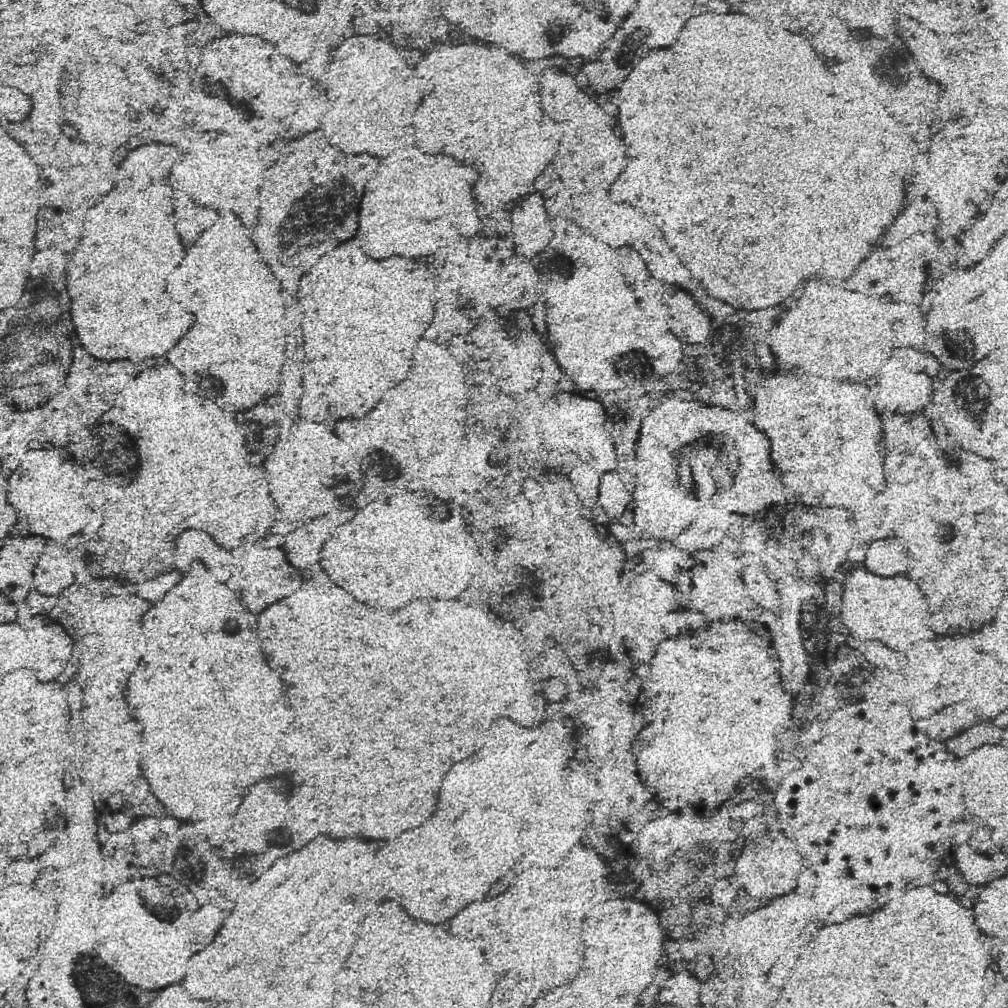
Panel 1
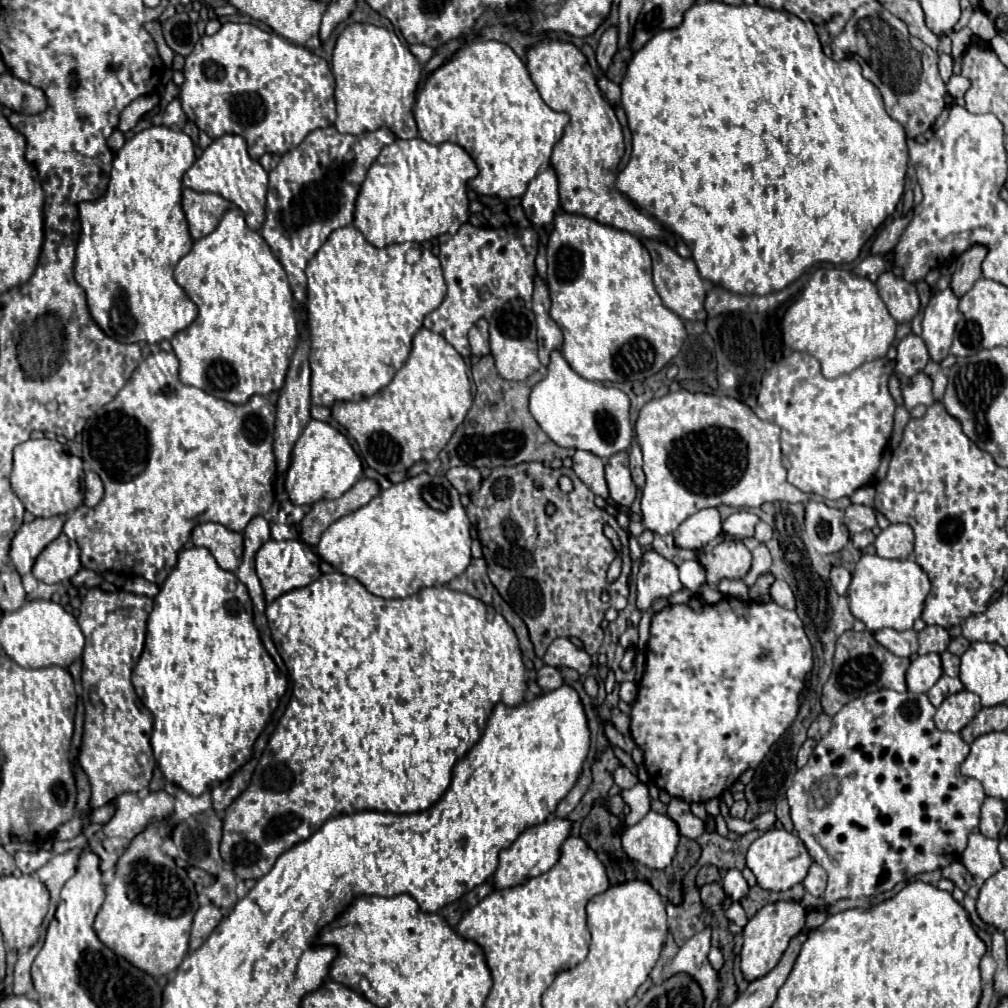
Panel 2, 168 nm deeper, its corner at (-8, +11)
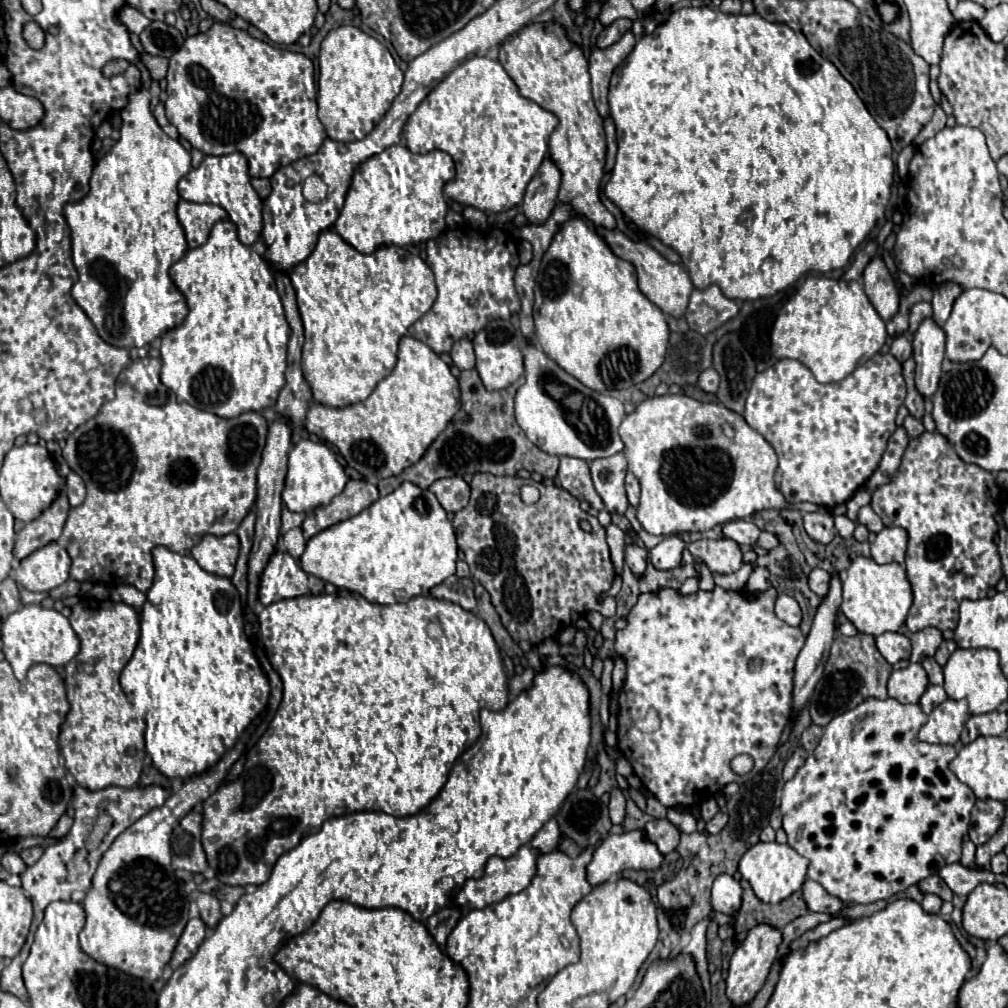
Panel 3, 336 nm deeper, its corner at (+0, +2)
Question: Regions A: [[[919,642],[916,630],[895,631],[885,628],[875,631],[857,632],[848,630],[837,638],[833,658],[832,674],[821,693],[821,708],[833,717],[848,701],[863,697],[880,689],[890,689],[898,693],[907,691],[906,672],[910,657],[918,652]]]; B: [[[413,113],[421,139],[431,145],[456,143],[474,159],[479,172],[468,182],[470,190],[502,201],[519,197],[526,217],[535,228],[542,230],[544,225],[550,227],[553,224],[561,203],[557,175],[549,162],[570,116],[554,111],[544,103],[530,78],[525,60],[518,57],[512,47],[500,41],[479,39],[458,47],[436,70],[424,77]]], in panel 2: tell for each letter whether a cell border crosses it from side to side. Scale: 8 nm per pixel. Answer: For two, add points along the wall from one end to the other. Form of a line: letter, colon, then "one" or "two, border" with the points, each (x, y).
A: two, border (873, 633), (873, 637), (889, 652), (909, 658)
B: two, border (549, 165), (527, 185), (521, 198)

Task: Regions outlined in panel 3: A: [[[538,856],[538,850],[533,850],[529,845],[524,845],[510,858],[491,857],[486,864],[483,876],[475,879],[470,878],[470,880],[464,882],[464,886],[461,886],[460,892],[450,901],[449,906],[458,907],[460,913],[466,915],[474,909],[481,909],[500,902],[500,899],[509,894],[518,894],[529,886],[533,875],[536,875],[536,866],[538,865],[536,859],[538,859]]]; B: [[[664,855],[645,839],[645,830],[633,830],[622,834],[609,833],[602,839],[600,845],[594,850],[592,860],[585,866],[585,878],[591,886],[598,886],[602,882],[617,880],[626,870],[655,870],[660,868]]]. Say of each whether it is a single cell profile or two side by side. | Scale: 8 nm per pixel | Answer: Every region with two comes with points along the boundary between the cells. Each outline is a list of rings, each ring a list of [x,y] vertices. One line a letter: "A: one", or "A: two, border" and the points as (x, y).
A: one
B: one

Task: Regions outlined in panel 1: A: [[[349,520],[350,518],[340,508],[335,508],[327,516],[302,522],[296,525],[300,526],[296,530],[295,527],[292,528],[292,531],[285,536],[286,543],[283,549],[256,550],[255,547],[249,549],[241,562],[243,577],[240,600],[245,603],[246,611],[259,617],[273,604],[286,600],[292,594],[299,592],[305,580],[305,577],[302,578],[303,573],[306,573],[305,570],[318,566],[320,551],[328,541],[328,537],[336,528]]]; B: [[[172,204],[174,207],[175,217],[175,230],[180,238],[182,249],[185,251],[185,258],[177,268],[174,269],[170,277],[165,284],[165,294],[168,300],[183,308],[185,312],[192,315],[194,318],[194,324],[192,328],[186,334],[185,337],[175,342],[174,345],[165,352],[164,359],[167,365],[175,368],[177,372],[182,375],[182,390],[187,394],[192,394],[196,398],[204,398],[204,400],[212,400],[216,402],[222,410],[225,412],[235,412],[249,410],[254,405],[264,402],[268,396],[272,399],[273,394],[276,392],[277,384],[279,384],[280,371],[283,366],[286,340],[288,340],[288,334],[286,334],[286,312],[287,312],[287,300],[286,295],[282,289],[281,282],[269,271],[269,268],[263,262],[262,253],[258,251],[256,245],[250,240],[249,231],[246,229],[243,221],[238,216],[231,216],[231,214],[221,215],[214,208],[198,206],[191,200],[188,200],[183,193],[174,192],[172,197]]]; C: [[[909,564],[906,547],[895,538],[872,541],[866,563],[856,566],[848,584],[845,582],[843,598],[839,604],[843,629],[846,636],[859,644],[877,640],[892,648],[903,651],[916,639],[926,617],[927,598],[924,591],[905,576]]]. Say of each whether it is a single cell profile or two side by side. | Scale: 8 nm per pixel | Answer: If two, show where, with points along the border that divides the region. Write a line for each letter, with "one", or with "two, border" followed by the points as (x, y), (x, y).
A: two, border (283, 549), (287, 561), (303, 572)
B: two, border (220, 214), (188, 249), (187, 253)
C: two, border (864, 566), (879, 575), (904, 575)

